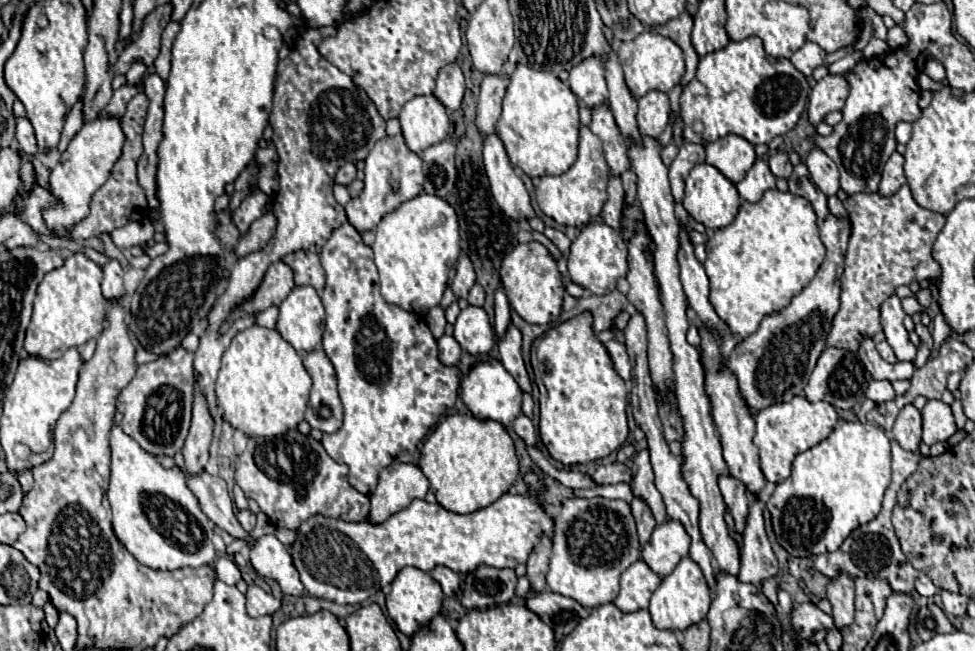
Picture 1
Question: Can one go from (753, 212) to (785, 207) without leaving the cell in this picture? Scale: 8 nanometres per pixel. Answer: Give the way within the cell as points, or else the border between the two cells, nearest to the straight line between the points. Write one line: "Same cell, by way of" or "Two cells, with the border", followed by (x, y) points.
Same cell, by way of (768, 219)

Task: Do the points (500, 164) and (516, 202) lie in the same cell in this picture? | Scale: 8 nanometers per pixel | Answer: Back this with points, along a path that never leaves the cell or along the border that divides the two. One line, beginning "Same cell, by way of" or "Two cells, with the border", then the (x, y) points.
Same cell, by way of (510, 184)

